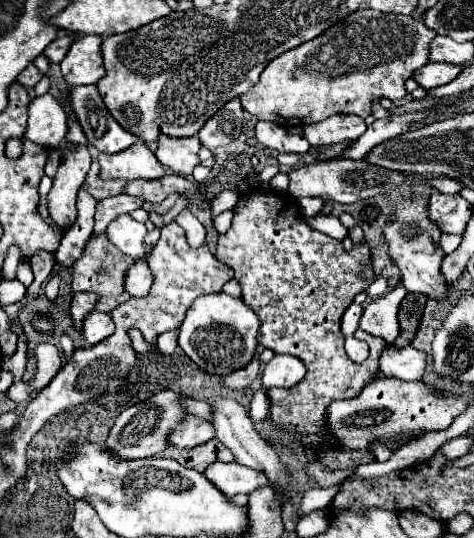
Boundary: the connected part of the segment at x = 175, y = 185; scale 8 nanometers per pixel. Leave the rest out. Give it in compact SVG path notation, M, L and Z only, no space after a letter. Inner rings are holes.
M165 174L159 180L133 180L125 184L125 188L127 188L127 194L133 194L137 198L143 196L151 204L163 202L171 192L179 192L181 196L187 196L191 202L195 198L193 182L175 174Z

